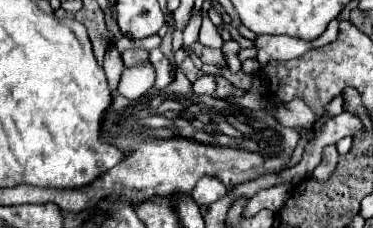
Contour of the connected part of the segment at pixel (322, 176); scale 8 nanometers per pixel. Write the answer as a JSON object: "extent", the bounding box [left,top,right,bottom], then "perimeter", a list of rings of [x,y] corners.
{"extent":[313,146,339,182],"perimeter":[[[325,146],[323,150],[323,160],[321,164],[313,170],[313,178],[325,182],[331,178],[331,174],[335,172],[337,168],[337,162],[339,162],[339,152],[337,152],[337,146]]]}

